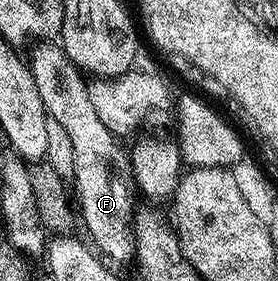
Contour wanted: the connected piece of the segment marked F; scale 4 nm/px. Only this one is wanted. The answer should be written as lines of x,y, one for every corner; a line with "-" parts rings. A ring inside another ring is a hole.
42,43
35,49
38,50
35,51
34,58
29,58
28,64
36,79
36,87
40,90
40,99
44,99
47,114
65,128
65,132
72,143
72,155
68,160
68,165
74,168
72,193
76,198
77,208
80,210
81,224
83,226
86,224
93,248
107,262
115,263
114,261
130,260
133,262
136,257
136,208
134,209
136,186
134,184
134,172
130,166
130,154
125,148
122,150
118,146
121,145
119,138
115,137
108,127
104,127
103,120
99,118
95,105
91,102
87,78
82,70
72,63
72,59
68,59
68,55
63,51
61,44

